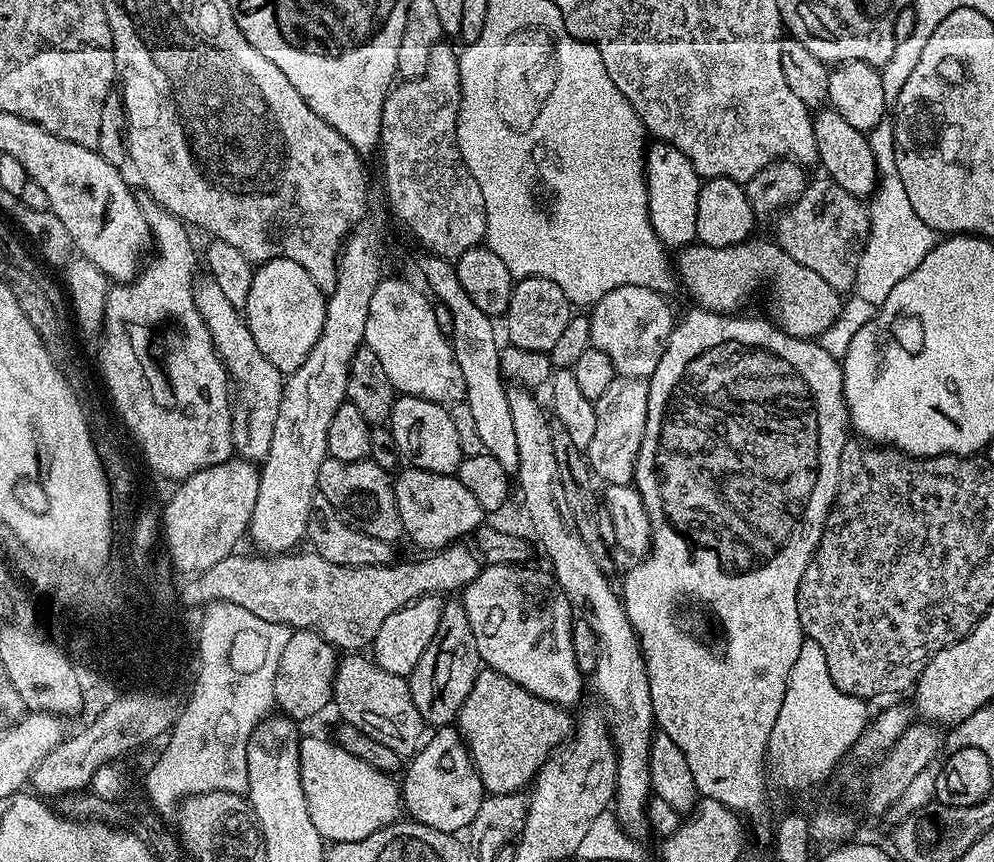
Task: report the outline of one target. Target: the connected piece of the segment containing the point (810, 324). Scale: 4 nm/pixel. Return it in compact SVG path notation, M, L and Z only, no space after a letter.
M749 238L743 244L715 248L693 242L687 248L679 249L674 260L679 283L696 299L695 303L710 312L732 314L756 291L760 284L768 287L767 315L774 321L781 333L797 336L799 340L812 340L820 335L840 316L841 293L834 290L814 270L802 266L786 254L779 244L768 240Z

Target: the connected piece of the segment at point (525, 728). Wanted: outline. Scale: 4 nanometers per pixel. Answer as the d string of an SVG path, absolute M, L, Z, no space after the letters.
M493 668L481 670L470 694L466 694L466 702L462 702L458 731L472 754L485 793L510 795L527 789L552 751L571 737L574 716L568 712L567 707L535 696Z

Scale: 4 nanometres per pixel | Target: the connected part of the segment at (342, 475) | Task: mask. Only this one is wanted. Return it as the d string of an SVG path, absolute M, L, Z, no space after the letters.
M327 459L322 462L322 470L318 470L316 479L319 495L330 502L330 506L359 532L370 534L370 538L378 538L396 542L404 536L404 527L398 518L398 506L392 489L393 477L382 466L372 459L358 462L338 462Z

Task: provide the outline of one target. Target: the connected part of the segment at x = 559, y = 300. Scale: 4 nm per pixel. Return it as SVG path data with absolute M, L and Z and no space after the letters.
M550 278L517 280L512 285L510 306L502 317L504 328L508 331L507 343L513 348L551 353L573 315L574 305L566 298L566 294L562 294L557 284L550 282Z

